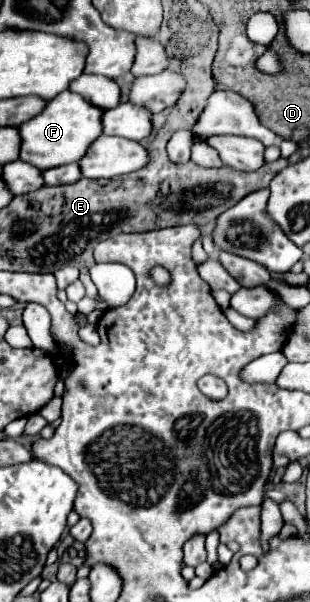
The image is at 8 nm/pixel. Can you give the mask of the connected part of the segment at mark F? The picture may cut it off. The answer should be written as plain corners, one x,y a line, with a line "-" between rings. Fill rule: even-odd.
62,91
60,95
50,99
36,117
24,121
18,127
22,139
20,159
38,169
78,161
86,153
88,145
102,133
100,117
102,117
102,109
90,105
88,101
84,101
80,95
72,91

